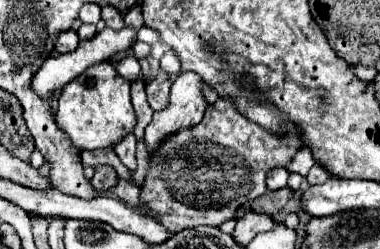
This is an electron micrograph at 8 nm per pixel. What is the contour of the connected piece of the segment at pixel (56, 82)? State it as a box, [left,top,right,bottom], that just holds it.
[30,26,138,100]

